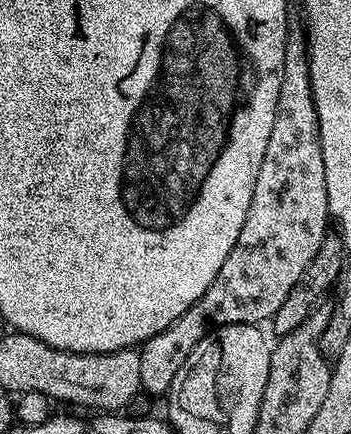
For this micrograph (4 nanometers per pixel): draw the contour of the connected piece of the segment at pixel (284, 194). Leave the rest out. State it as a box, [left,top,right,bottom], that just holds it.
[140,17,330,397]

